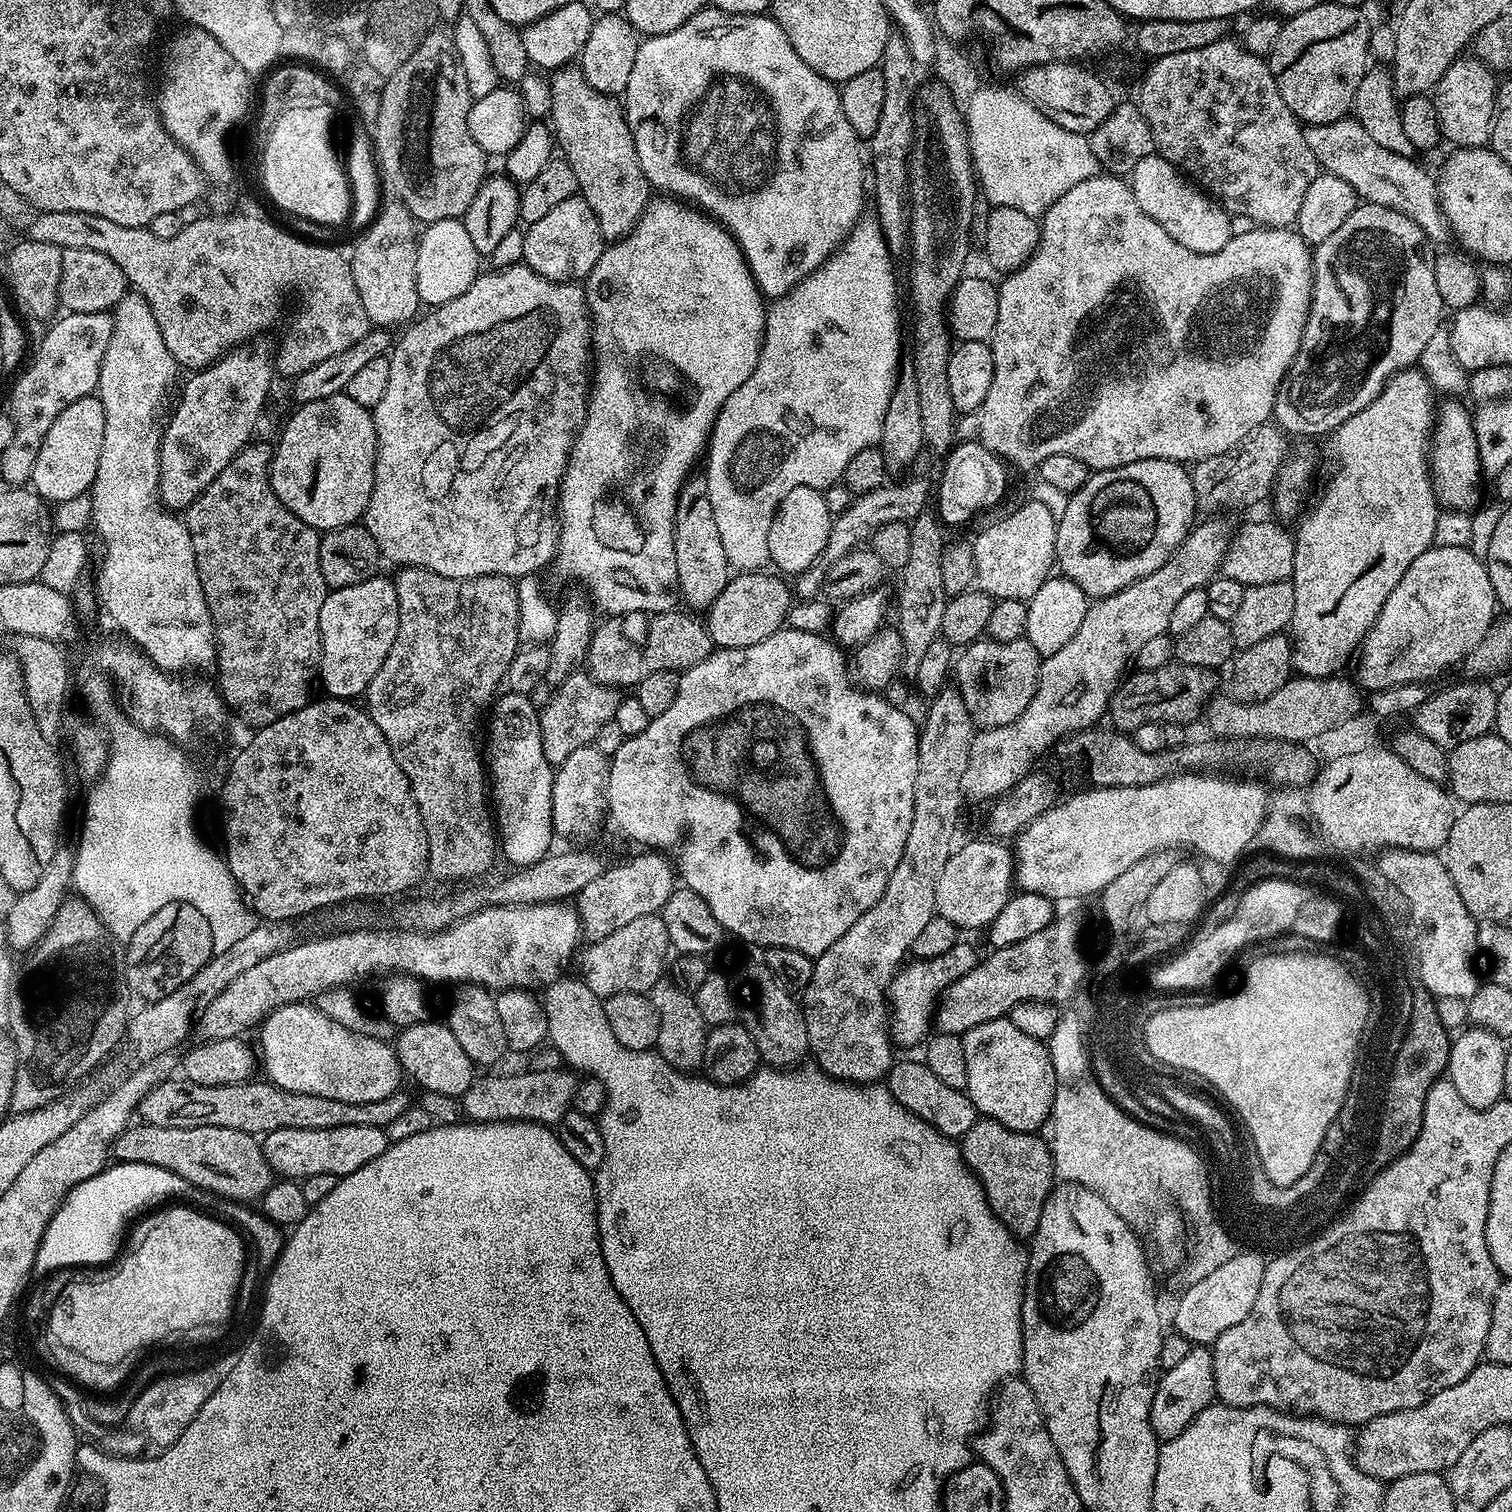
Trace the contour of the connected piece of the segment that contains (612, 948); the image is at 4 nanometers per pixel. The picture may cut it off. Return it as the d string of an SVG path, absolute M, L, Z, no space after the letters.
M660 914L634 918L634 922L622 926L622 930L614 930L614 934L587 946L588 949L583 949L582 979L601 998L623 992L651 993L653 986L665 975L668 952L670 953L664 917Z

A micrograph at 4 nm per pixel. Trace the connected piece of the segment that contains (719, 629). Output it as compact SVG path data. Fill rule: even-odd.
M757 570L733 575L722 594L718 594L706 609L706 627L717 649L755 646L785 627L787 614L794 605L793 589L788 584L784 585L779 575L767 576L766 573Z

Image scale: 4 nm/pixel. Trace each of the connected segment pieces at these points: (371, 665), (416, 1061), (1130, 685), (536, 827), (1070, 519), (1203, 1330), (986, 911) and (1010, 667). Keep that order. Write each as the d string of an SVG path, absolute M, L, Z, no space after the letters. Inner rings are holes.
M377 574L371 580L358 582L358 586L346 586L329 591L326 602L322 602L320 615L320 666L318 680L329 697L337 700L352 700L365 695L382 662L386 662L386 654L390 654L390 646L394 646L394 638L398 634L398 594L396 585L391 579L383 580Z
M447 1023L409 1024L399 1029L394 1041L396 1057L400 1059L400 1066L405 1077L408 1076L416 1084L421 1084L424 1092L463 1096L464 1091L471 1086L474 1079L474 1065L470 1054L462 1050L458 1038L448 1029Z
M1173 662L1149 672L1133 671L1112 695L1112 700L1108 703L1107 719L1112 719L1113 729L1125 734L1135 733L1138 726L1147 724L1191 725L1191 720L1196 720L1199 716L1201 719L1209 700L1217 695L1216 676L1213 669L1181 662Z
M505 691L490 709L492 721L488 724L488 732L486 724L486 772L490 777L490 796L494 801L498 848L503 859L505 856L510 863L516 864L517 869L529 868L549 855L554 841L551 818L554 768L542 750L540 712L532 701L531 695Z
M1139 460L1138 462L1130 462L1126 466L1118 466L1117 468L1101 468L1093 471L1091 475L1089 475L1087 482L1085 482L1077 492L1071 493L1071 495L1067 497L1067 500L1068 505L1065 506L1064 513L1062 511L1059 513L1056 522L1055 563L1058 565L1058 568L1064 571L1061 573L1063 573L1067 579L1073 580L1089 598L1118 594L1118 590L1122 590L1142 578L1146 578L1146 574L1154 574L1154 570L1158 570L1158 566L1162 566L1162 562L1166 562L1174 549L1188 537L1189 531L1198 516L1189 469L1185 467L1185 465L1176 463L1174 460Z
M1237 1251L1230 1262L1222 1262L1218 1270L1206 1274L1206 1278L1191 1281L1180 1296L1173 1314L1174 1331L1182 1334L1194 1346L1210 1346L1218 1334L1226 1334L1230 1326L1238 1326L1254 1306L1258 1289L1262 1286L1262 1274L1266 1260L1261 1253Z
M992 838L983 839L972 840L962 847L959 845L949 856L946 866L943 867L942 875L938 878L937 889L935 890L937 915L946 918L960 930L988 927L992 920L998 916L998 911L1002 910L1014 890L1015 859L1013 851L1002 845L1005 843L1001 841Z
M977 638L963 649L964 652L955 657L954 687L962 694L962 702L966 702L966 710L970 710L970 718L977 729L997 728L1014 722L1030 706L1030 698L1034 698L1036 688L1040 684L1042 657L1034 650L1034 646L1026 638L998 642L991 638Z

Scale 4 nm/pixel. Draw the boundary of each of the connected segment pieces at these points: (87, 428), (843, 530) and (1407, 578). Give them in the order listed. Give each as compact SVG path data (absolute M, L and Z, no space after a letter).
M93 394L78 398L78 402L70 402L70 406L66 406L66 410L54 418L54 426L46 430L46 438L38 450L30 481L36 495L52 506L85 495L98 474L98 458L102 454L102 438L105 434L106 414L99 395Z
M915 477L908 480L898 486L883 484L873 491L855 497L852 500L853 503L841 515L839 513L833 519L832 529L823 548L821 559L827 563L837 561L838 558L844 557L846 553L852 552L853 549L869 541L873 533L882 526L896 521L910 522L918 514L924 512L932 496L932 484L930 486L930 480L927 477Z
M1469 547L1427 548L1410 562L1402 582L1390 590L1386 606L1382 606L1374 626L1370 626L1360 643L1354 660L1355 679L1368 692L1429 682L1447 668L1463 665L1497 616L1494 586L1483 559L1476 557Z

